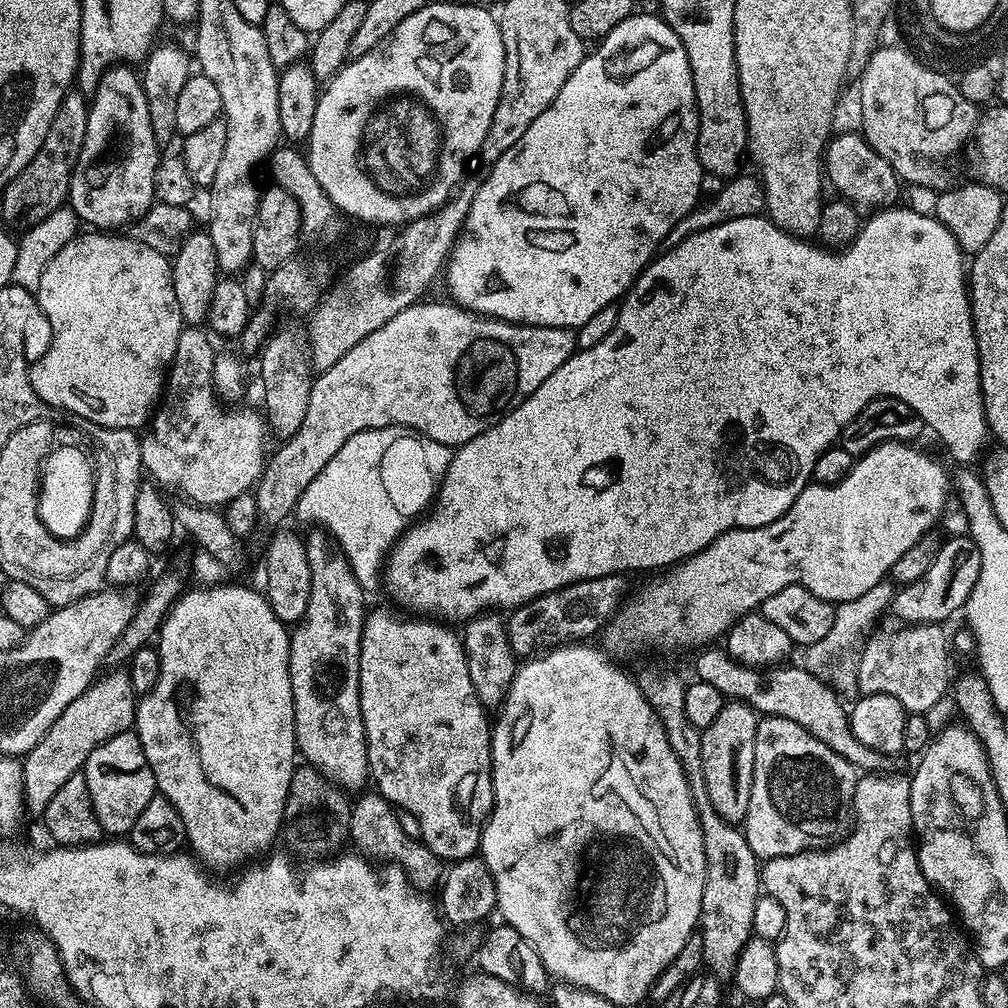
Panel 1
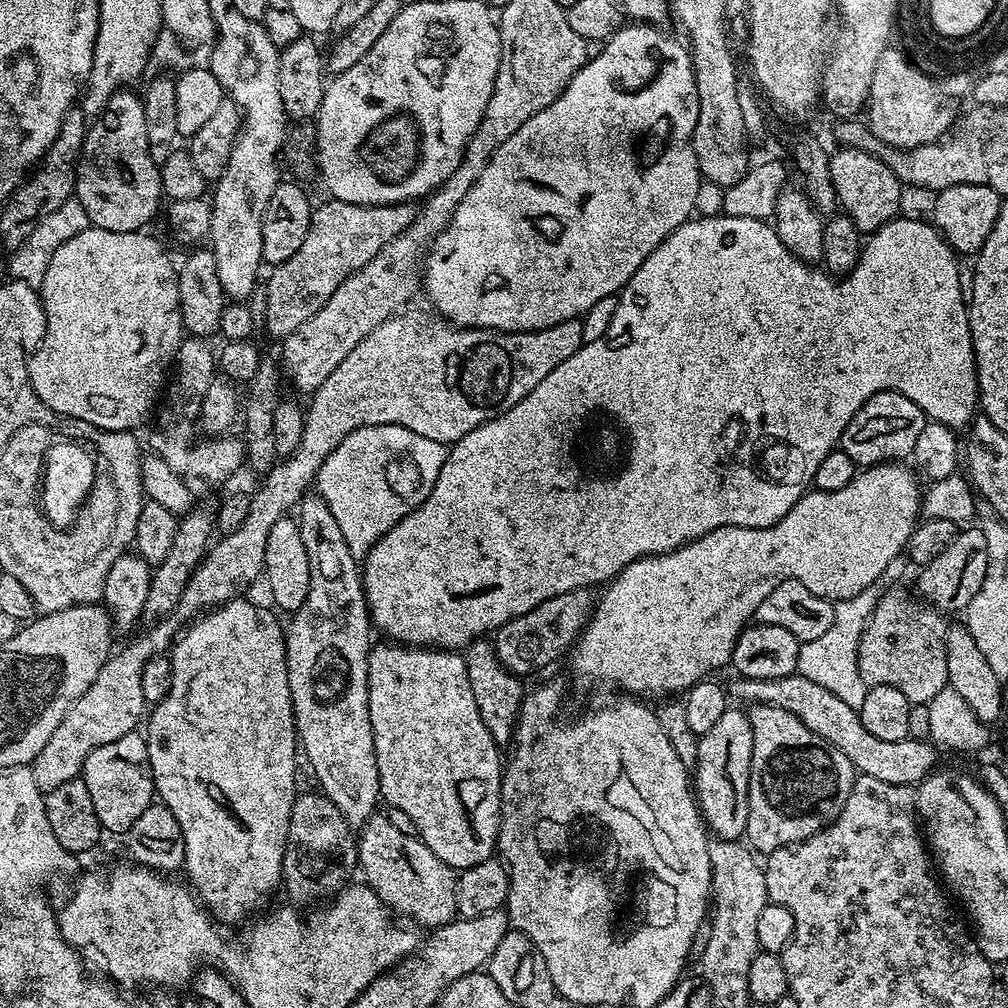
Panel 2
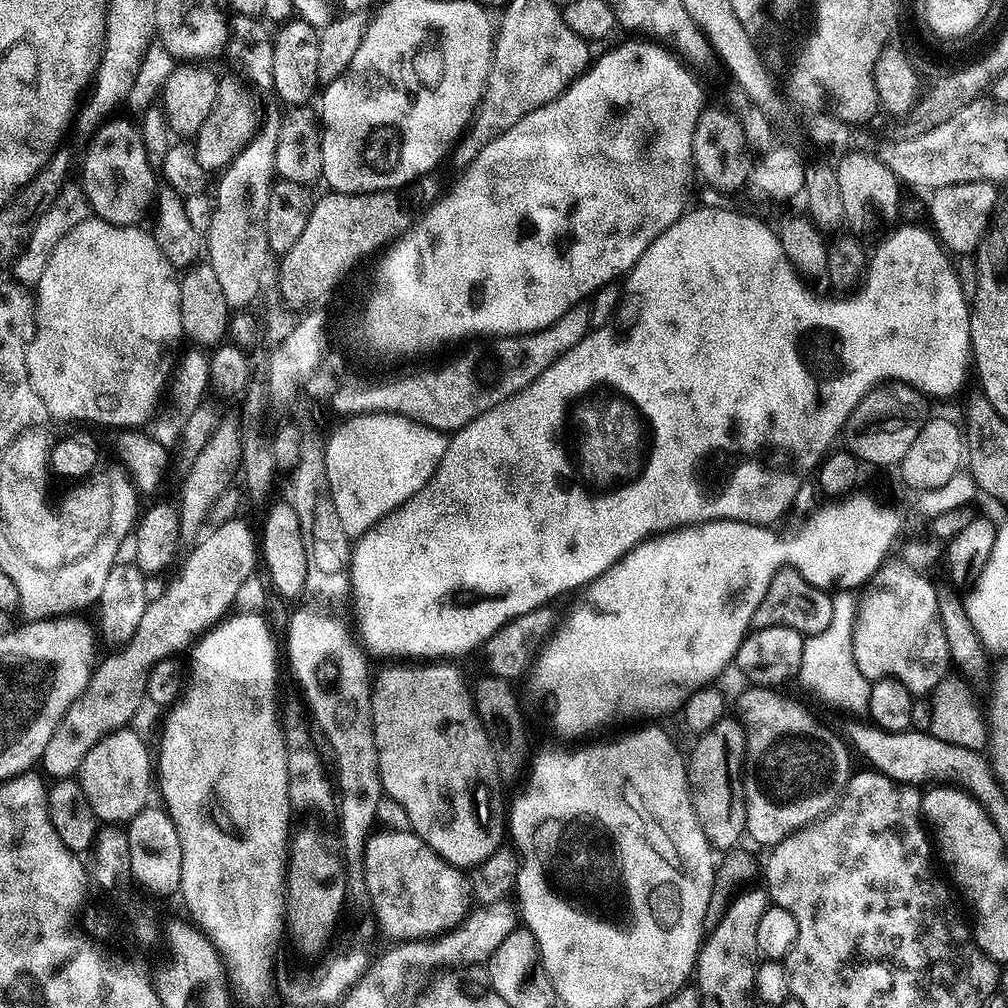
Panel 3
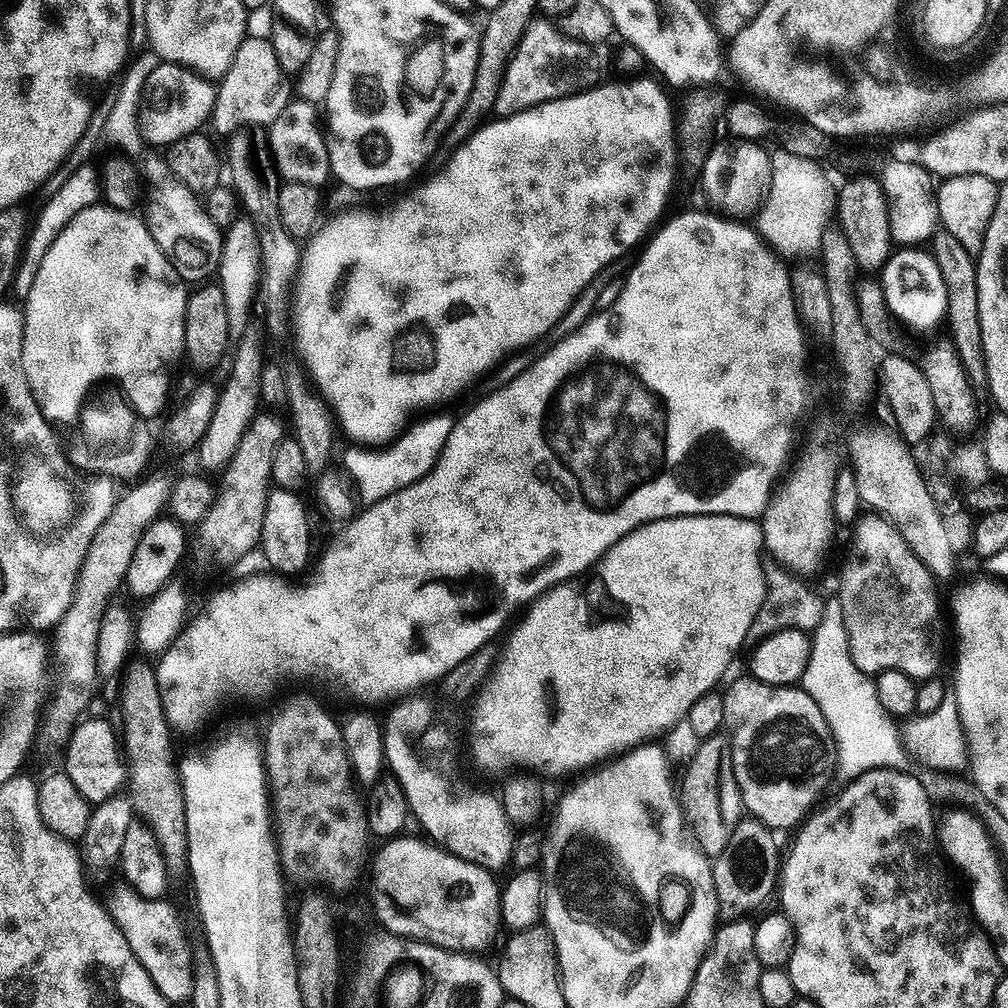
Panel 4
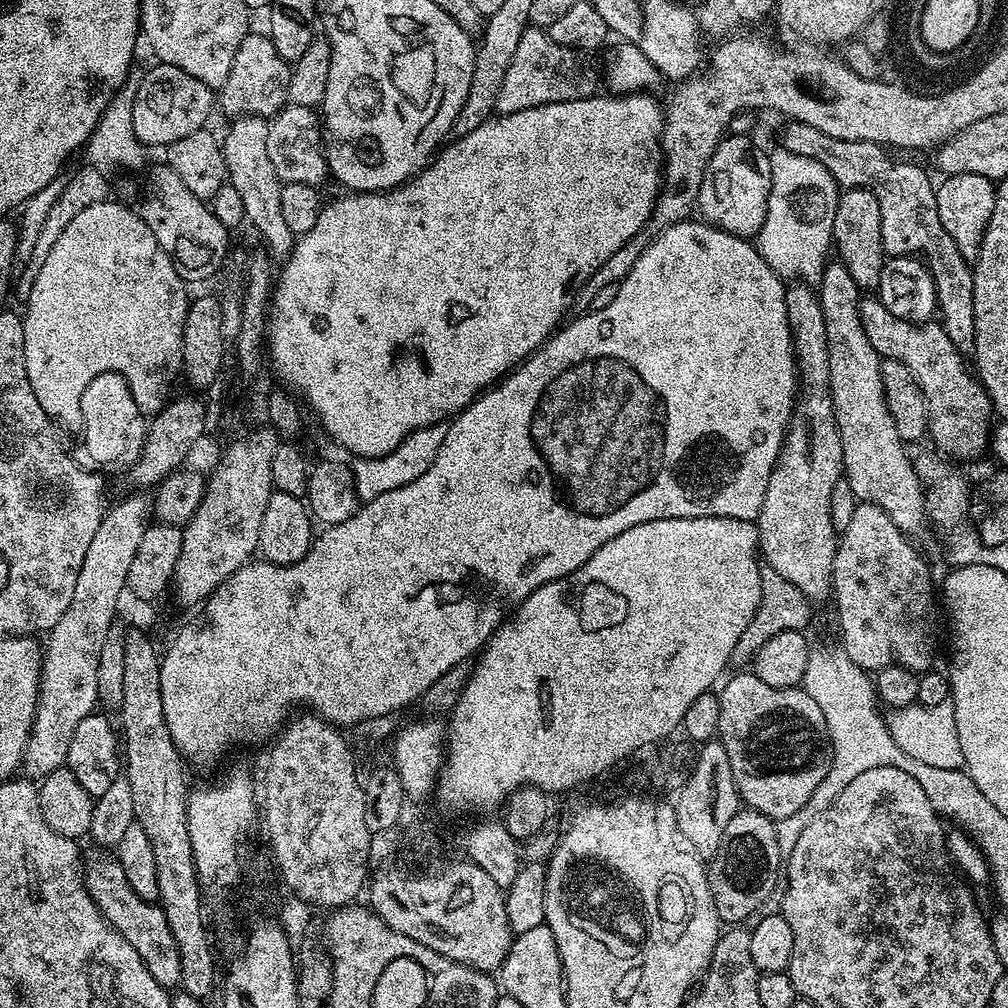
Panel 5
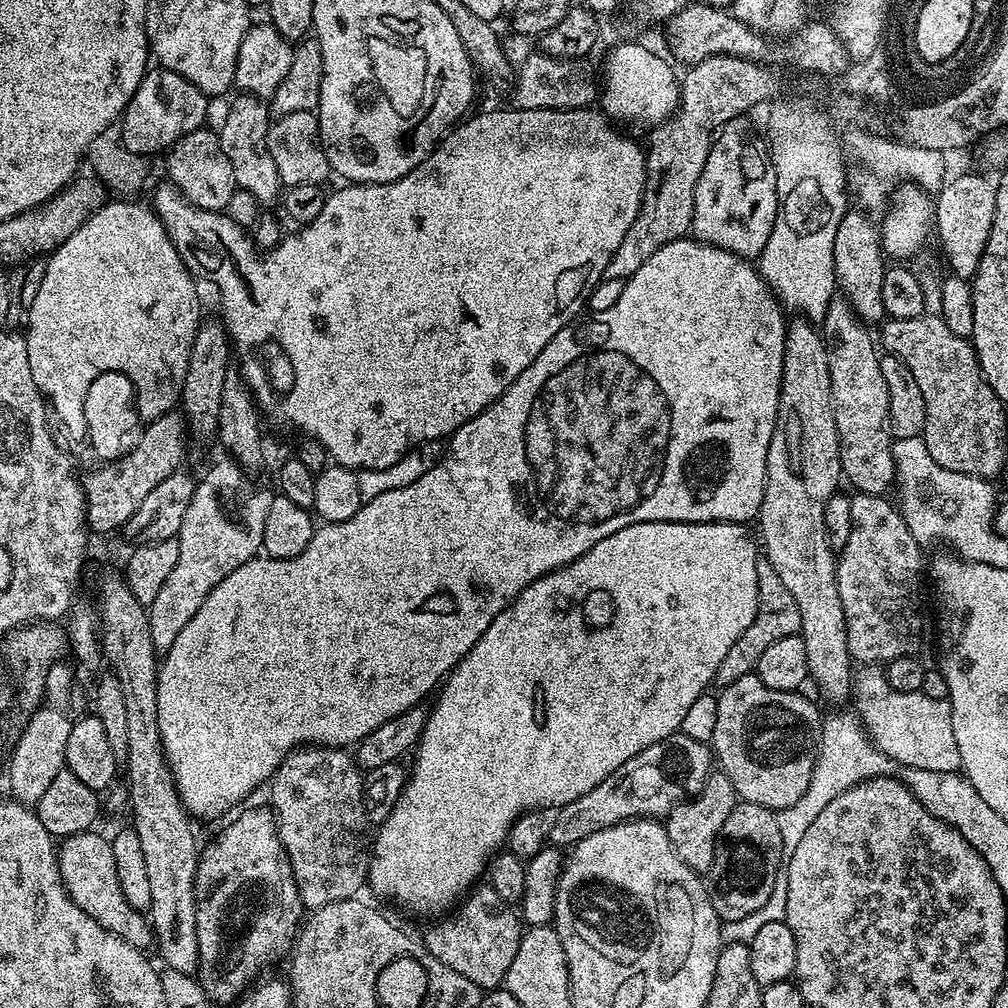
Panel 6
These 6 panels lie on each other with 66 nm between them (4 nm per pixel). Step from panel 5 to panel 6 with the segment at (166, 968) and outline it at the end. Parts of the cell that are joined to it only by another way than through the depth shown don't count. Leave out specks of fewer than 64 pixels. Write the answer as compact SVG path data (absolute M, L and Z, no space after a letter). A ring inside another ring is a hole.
M96 830L79 832L78 835L67 836L59 845L57 860L59 862L60 879L64 884L64 889L68 892L68 897L83 912L90 914L90 918L94 918L94 922L98 922L98 926L110 930L110 934L118 934L118 938L130 942L135 948L141 950L147 949L146 946L148 943L150 945L153 943L154 935L150 927L149 917L143 912L134 910L134 906L130 906L130 902L126 902L126 898L122 894L122 885L118 881L113 846L106 836L104 838L102 835L96 833Z

